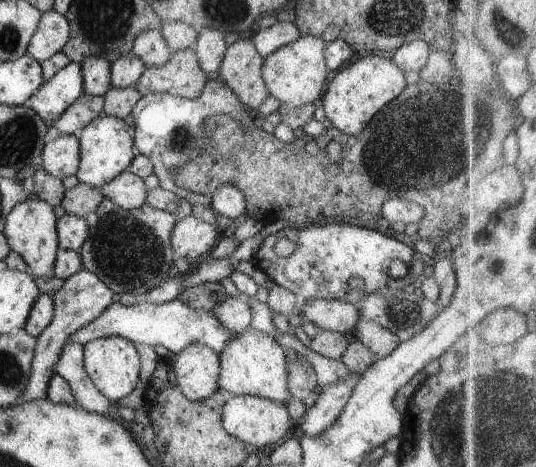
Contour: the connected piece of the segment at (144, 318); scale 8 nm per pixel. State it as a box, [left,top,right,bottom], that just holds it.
[68,298,235,354]

